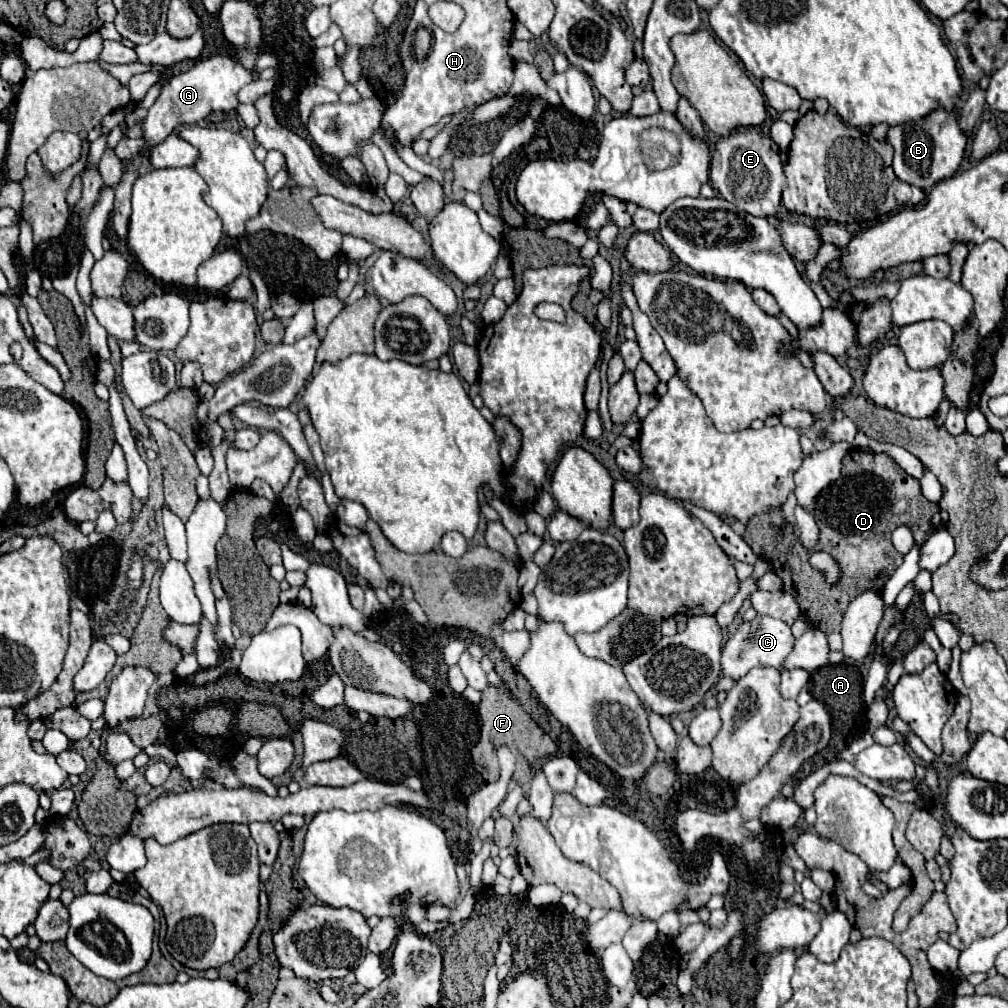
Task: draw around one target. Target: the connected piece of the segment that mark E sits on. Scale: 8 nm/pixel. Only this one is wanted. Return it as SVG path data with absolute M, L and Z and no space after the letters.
M739 128L729 136L723 136L715 142L711 154L711 186L719 196L743 212L753 216L771 218L777 214L781 204L781 192L785 188L783 166L779 160L779 146L765 136L759 128Z

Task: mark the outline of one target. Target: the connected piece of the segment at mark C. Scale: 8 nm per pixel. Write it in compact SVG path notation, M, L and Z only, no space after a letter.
M757 614L755 620L743 622L733 636L723 646L721 654L721 676L731 678L731 680L741 680L751 668L761 666L761 668L781 668L785 658L791 654L795 646L795 638L791 634L791 626L785 624L783 620L771 618L771 616L761 616Z

